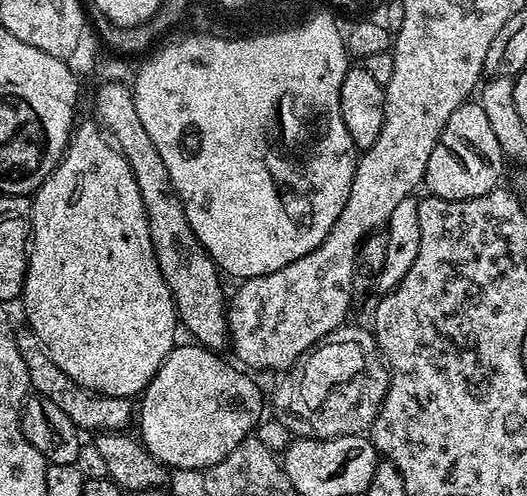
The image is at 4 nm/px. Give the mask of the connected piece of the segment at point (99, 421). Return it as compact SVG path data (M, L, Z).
M22 328L16 330L16 343L18 352L22 352L22 360L26 360L26 372L30 376L30 387L39 397L50 400L57 408L62 408L70 420L82 432L99 432L109 434L110 432L124 432L129 429L128 421L134 418L134 402L130 398L119 398L118 396L106 396L105 394L95 394L93 390L82 388L50 356L50 352L42 344L42 340L35 334L31 328Z

